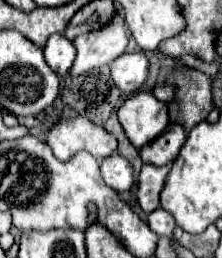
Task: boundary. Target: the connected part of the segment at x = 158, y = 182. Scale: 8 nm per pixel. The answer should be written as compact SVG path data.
M144 164L138 178L138 202L146 214L154 212L160 206L160 190L164 186L164 178L170 172L170 166L152 166Z

